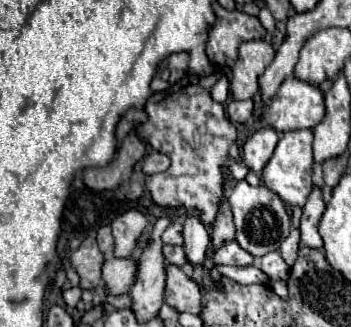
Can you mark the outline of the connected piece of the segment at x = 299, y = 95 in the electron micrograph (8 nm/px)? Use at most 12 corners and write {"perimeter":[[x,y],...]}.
{"perimeter":[[288,76],[262,120],[282,132],[314,128],[324,94]]}

